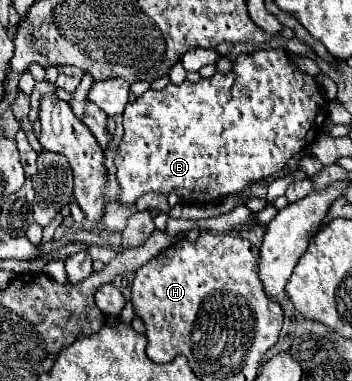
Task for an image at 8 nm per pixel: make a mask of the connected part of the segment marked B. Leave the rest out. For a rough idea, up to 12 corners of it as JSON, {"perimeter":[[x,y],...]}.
{"perimeter":[[286,49],[124,111],[122,203],[238,193],[324,129]]}

